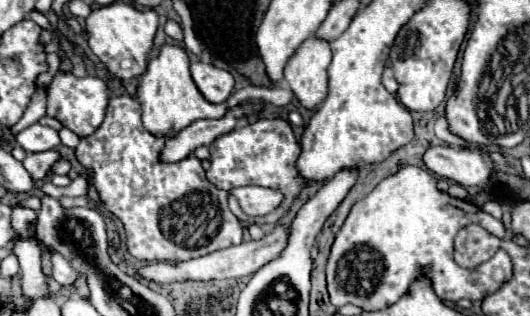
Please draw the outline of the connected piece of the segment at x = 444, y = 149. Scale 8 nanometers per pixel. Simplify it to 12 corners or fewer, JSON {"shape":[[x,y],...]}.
{"shape":[[430,147],[424,163],[464,187],[486,185],[492,173],[480,153]]}

